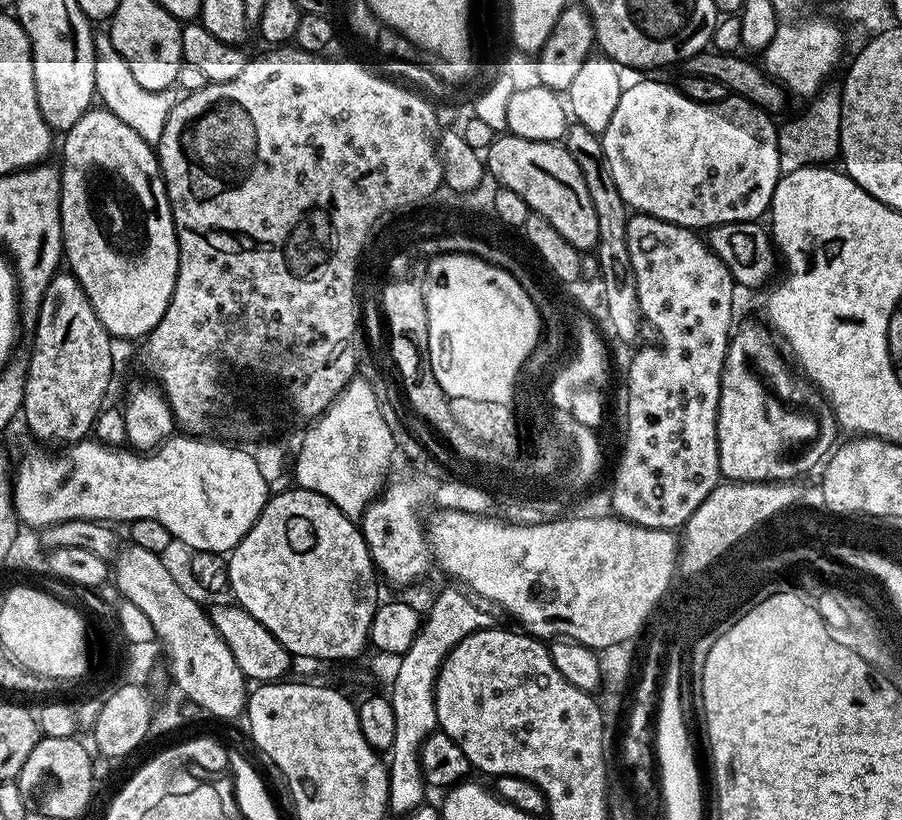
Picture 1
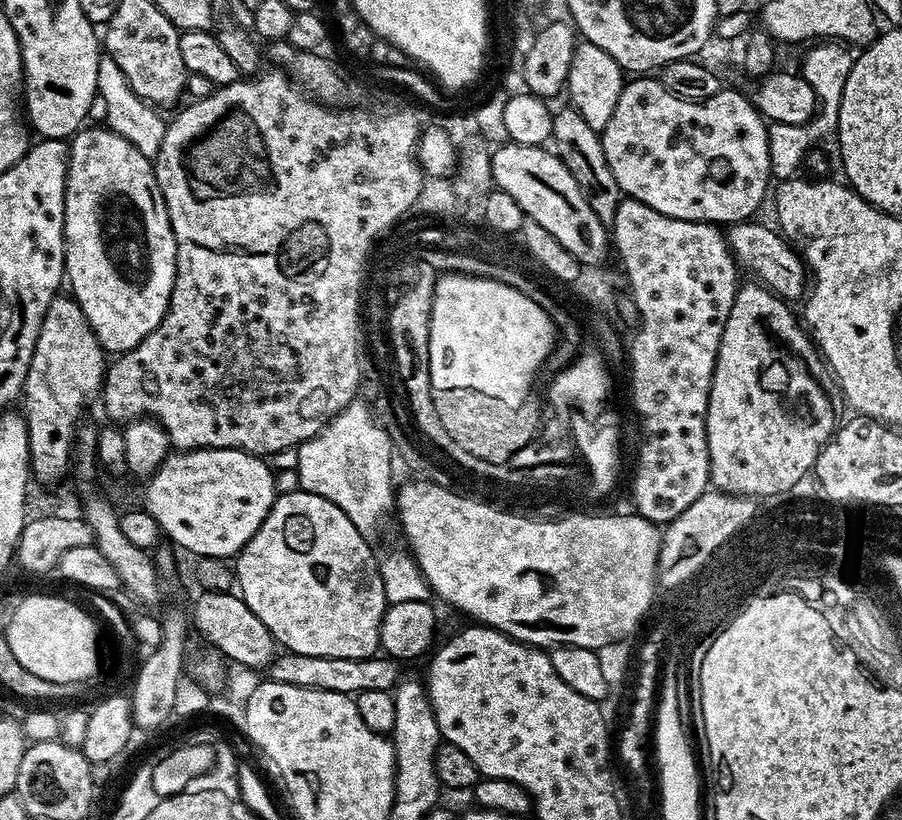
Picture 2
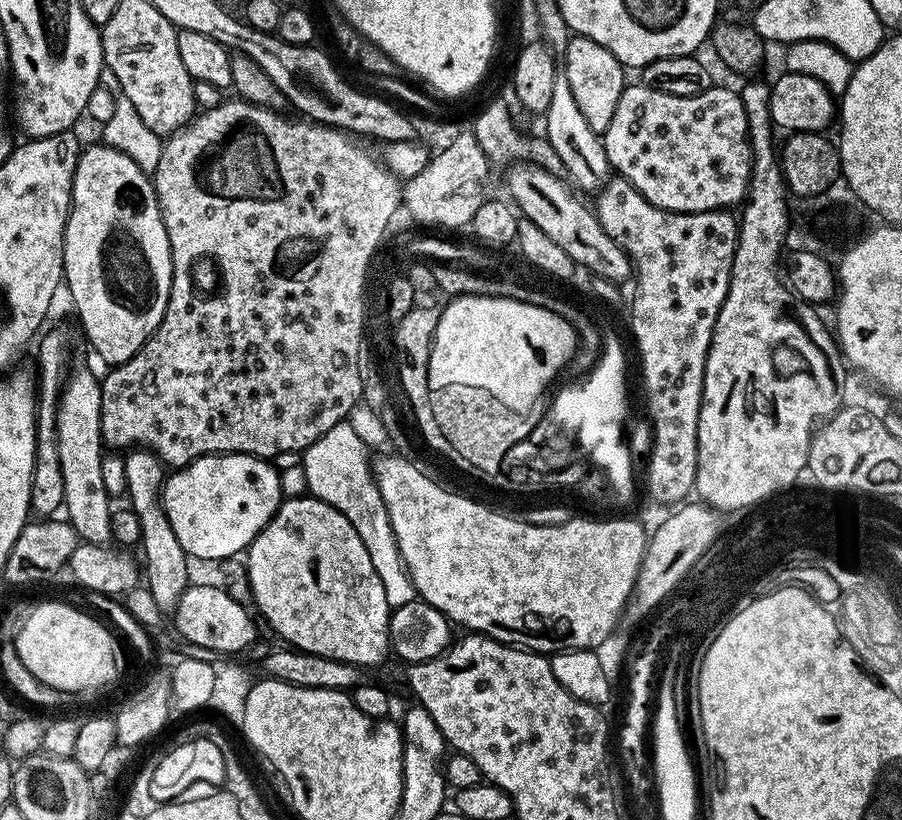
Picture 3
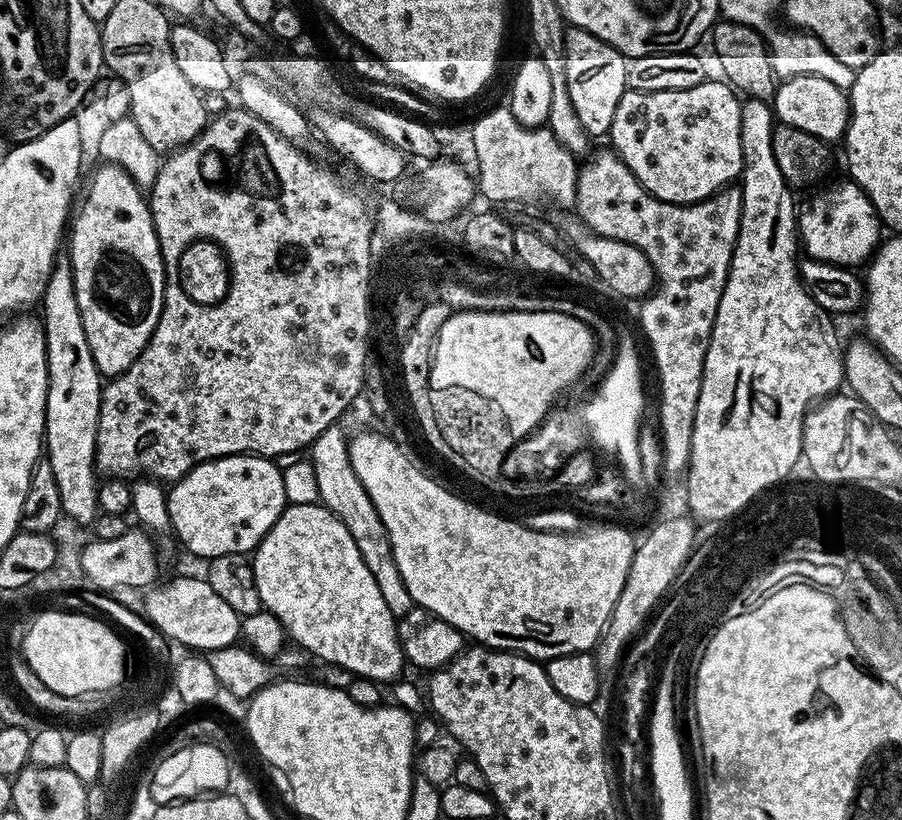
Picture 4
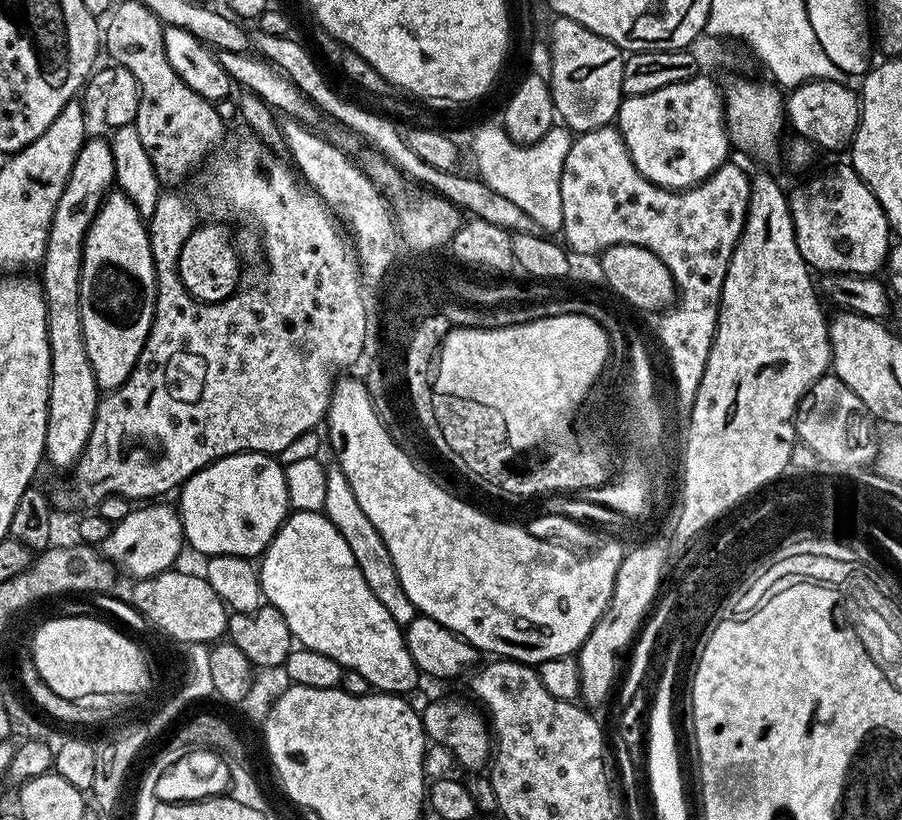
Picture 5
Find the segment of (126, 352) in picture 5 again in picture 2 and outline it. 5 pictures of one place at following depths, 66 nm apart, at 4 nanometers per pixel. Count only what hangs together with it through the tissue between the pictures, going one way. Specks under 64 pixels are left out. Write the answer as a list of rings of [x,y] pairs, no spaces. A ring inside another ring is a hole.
[[[85,126],[70,140],[68,177],[64,195],[64,270],[67,287],[72,287],[71,299],[76,300],[82,314],[86,314],[105,353],[119,354],[136,348],[146,338],[146,334],[155,330],[158,322],[162,322],[162,318],[168,313],[168,303],[176,277],[176,243],[172,223],[166,210],[166,202],[162,198],[162,190],[156,181],[156,170],[149,157],[143,156],[134,146],[130,146],[130,142],[126,142],[126,138],[122,138],[107,126]]]

